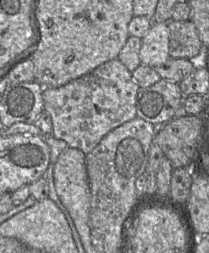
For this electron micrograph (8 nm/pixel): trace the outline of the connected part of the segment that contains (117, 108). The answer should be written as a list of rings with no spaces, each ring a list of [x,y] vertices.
[[[117,58],[66,85],[43,88],[44,111],[51,117],[52,136],[87,155],[106,134],[137,117],[138,91],[131,72]]]

